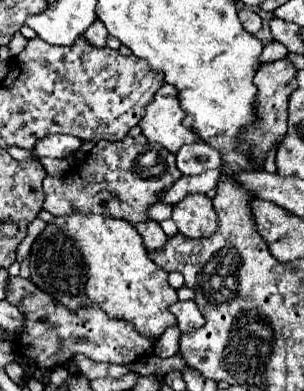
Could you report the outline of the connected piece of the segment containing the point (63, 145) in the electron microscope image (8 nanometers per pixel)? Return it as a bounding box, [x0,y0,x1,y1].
[32,134,82,158]

